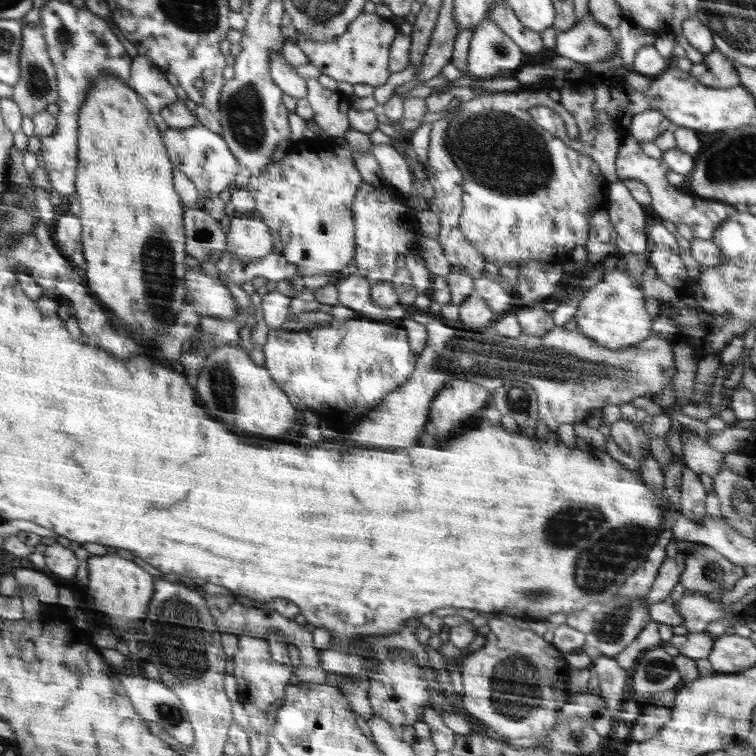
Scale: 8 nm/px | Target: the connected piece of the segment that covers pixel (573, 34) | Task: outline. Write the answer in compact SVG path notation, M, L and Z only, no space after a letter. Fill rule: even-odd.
M588 11L572 29L556 34L555 49L559 56L577 63L607 61L616 53L617 35Z

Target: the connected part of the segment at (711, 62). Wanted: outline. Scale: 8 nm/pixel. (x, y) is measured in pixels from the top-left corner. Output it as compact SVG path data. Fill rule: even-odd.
M717 49L704 56L700 64L695 64L690 73L694 74L698 82L706 86L728 89L740 86L740 78L735 70L736 62L722 55Z

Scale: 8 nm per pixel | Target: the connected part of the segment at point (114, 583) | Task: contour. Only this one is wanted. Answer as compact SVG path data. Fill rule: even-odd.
M94 555L89 557L88 572L90 572L90 590L94 592L94 598L98 600L98 604L102 602L104 606L100 606L102 612L108 614L120 614L120 616L128 616L128 618L143 618L146 616L146 610L149 610L150 598L154 594L154 586L152 586L152 576L148 572L144 572L140 566L136 566L134 562L120 558L120 556L104 556Z

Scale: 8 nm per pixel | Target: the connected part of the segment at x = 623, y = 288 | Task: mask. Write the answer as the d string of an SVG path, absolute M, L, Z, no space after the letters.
M616 268L604 274L603 278L585 292L575 314L576 328L588 338L594 339L594 342L600 346L605 346L610 350L629 348L651 335L652 318L644 302L646 300L638 284L632 280L631 276L626 276L624 272Z

